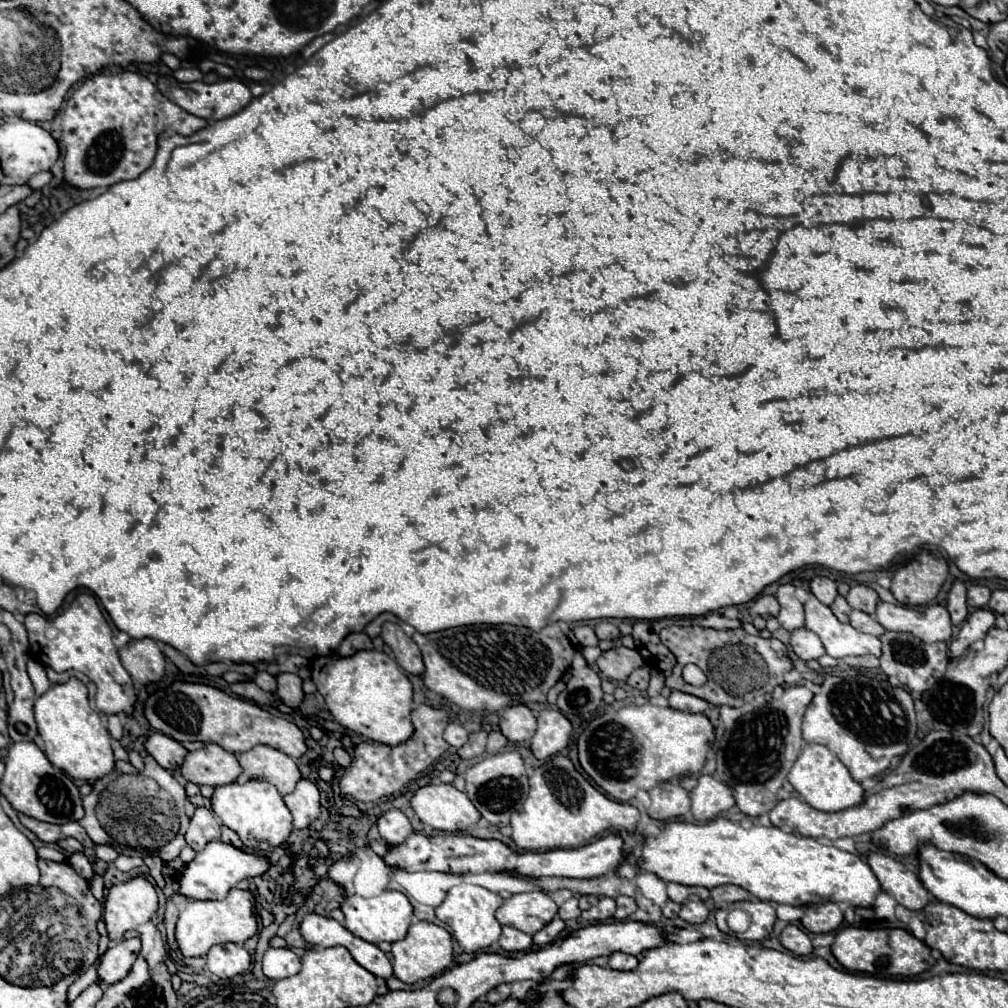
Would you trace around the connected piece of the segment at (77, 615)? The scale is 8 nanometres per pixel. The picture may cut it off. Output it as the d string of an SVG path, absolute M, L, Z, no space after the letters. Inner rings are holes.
M81 593L77 599L71 603L69 609L63 613L51 617L31 613L25 617L25 627L29 633L33 657L35 653L43 657L43 663L55 669L57 673L63 671L81 671L85 673L95 685L97 685L97 709L105 715L117 715L117 713L133 713L137 693L133 687L131 675L125 671L121 665L121 659L117 655L117 649L113 645L113 633L95 601L93 595ZM35 643L39 645L39 651L35 651Z

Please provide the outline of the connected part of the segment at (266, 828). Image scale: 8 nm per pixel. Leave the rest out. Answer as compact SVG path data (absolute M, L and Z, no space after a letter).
M251 779L245 785L229 783L229 785L215 787L215 793L211 797L211 807L213 813L221 819L221 823L233 829L239 835L239 839L245 843L245 847L251 851L263 851L267 847L275 849L283 845L293 829L291 823L293 819L291 813L287 811L287 805L283 803L283 797L267 781Z

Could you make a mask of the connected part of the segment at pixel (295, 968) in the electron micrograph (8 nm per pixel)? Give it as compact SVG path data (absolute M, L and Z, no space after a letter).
M269 947L263 955L263 973L269 979L285 979L301 971L301 959L287 947Z

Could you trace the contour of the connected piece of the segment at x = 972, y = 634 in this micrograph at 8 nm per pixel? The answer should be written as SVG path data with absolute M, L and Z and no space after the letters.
M975 609L963 623L963 627L959 629L957 637L949 643L949 657L957 659L963 657L965 651L975 643L981 641L987 631L993 627L995 623L995 613L989 609Z

